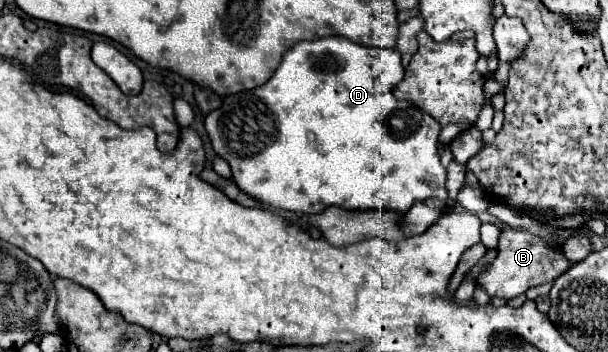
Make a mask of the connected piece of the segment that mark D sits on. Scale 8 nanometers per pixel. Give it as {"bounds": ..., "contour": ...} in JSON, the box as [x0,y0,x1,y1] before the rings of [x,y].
{"bounds":[206,37,448,215],"contour":[[[324,37],[316,41],[298,41],[282,59],[276,73],[262,85],[252,91],[242,91],[236,95],[228,95],[222,101],[222,107],[212,111],[206,117],[206,131],[210,135],[214,151],[224,157],[232,167],[232,179],[238,183],[242,191],[256,197],[262,203],[274,205],[276,209],[314,215],[322,213],[330,205],[346,207],[346,209],[390,209],[390,211],[408,211],[414,203],[438,197],[448,199],[446,193],[446,169],[440,165],[438,157],[438,133],[440,125],[428,113],[420,111],[408,101],[398,101],[392,95],[392,87],[404,77],[402,55],[396,49],[380,49],[380,47],[364,47],[346,37]]]}

